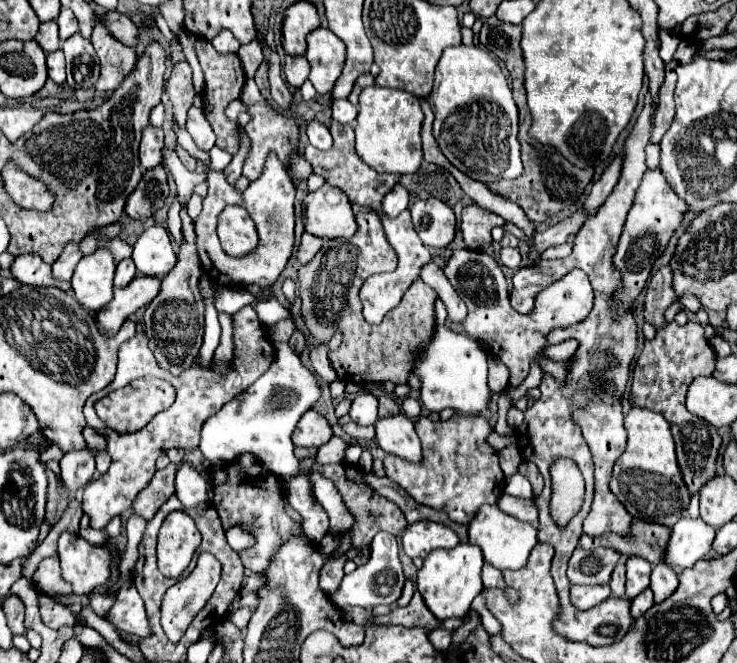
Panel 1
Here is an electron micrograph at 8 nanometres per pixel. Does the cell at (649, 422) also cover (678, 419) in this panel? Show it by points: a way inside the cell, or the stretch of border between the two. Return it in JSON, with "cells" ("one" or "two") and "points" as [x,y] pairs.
{"cells":"two","points":[[631,407],[650,409],[665,416],[670,425],[677,461],[681,468],[683,479],[692,496]]}

